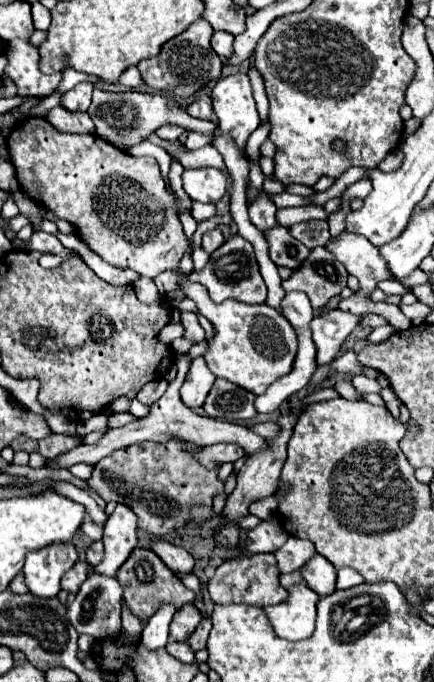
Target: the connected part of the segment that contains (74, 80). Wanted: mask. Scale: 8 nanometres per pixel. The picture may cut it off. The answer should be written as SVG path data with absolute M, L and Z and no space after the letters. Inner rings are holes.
M68 68L63 72L63 79L61 80L56 92L61 94L66 93L68 90L71 90L76 84L88 81L93 84L99 81L99 78L96 76L90 76L82 72L78 72L72 68Z

